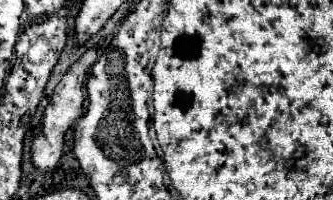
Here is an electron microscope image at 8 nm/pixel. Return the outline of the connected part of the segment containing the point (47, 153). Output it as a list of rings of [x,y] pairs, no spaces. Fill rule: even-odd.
[[[91,46],[87,48],[87,52],[63,74],[63,80],[57,84],[53,96],[51,96],[51,104],[45,108],[45,114],[43,114],[43,126],[39,130],[39,134],[35,136],[33,140],[33,166],[39,170],[39,172],[49,172],[57,166],[61,154],[63,154],[63,136],[67,132],[69,126],[73,126],[73,122],[81,116],[83,112],[83,86],[85,86],[85,78],[87,78],[87,72],[91,68],[91,64],[97,60],[97,48],[99,46]]]

